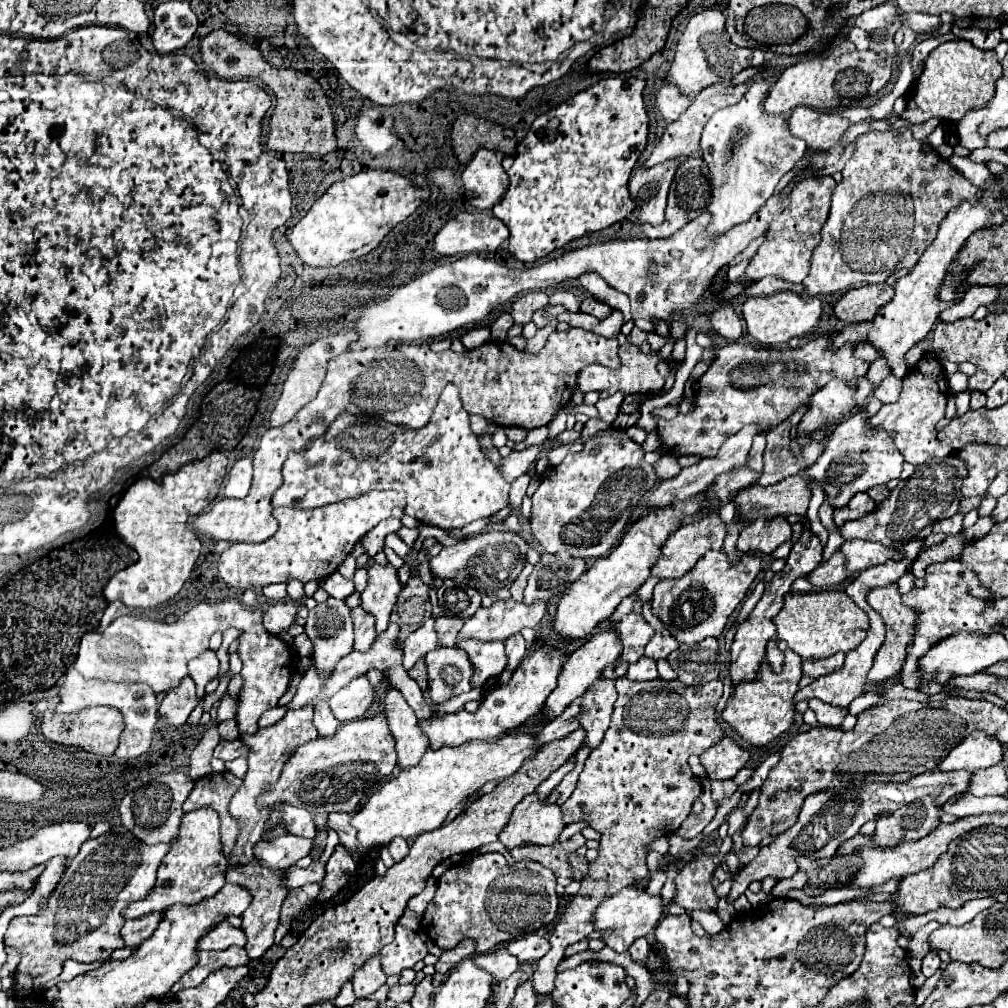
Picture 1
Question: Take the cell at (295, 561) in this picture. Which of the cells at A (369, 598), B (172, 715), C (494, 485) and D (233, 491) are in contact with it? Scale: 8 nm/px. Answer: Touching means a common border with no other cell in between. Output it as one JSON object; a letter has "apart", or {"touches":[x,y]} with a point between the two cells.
{"A":"apart","B":"apart","C":{"touches":[347,498]},"D":"apart"}

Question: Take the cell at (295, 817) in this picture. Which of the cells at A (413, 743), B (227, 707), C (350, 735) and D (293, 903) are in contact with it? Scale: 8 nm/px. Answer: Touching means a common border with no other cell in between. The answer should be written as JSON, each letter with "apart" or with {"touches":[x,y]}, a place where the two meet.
{"A":"apart","B":"apart","C":{"touches":[300,806]},"D":"apart"}

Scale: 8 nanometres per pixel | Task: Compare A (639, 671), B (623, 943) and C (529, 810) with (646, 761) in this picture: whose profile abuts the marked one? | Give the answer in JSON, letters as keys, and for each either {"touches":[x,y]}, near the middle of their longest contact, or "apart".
{"A":{"touches":[639,680]},"B":{"touches":[606,899]},"C":{"touches":[562,815]}}

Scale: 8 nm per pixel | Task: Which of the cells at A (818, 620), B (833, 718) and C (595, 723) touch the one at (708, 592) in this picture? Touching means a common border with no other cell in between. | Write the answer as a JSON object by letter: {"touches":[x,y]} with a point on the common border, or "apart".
{"A":"apart","B":"apart","C":"apart"}

